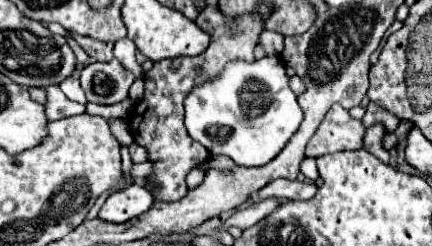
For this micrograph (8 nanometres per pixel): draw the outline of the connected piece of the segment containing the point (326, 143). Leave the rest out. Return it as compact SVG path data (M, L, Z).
M335 104L329 108L321 126L309 140L305 156L317 158L331 152L361 150L363 138L365 138L363 122L351 118L349 112L341 104Z

